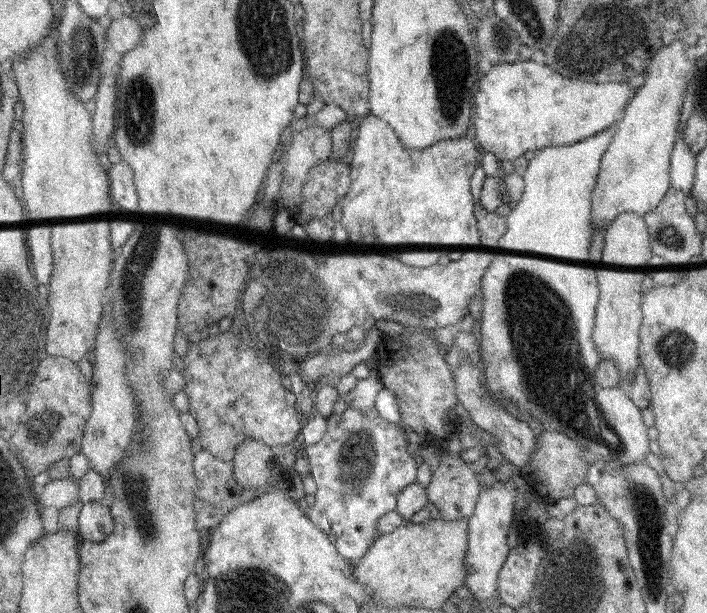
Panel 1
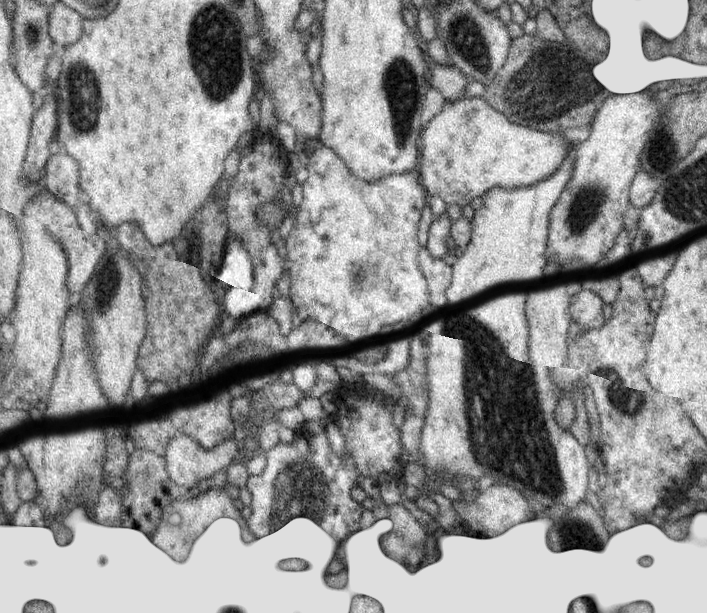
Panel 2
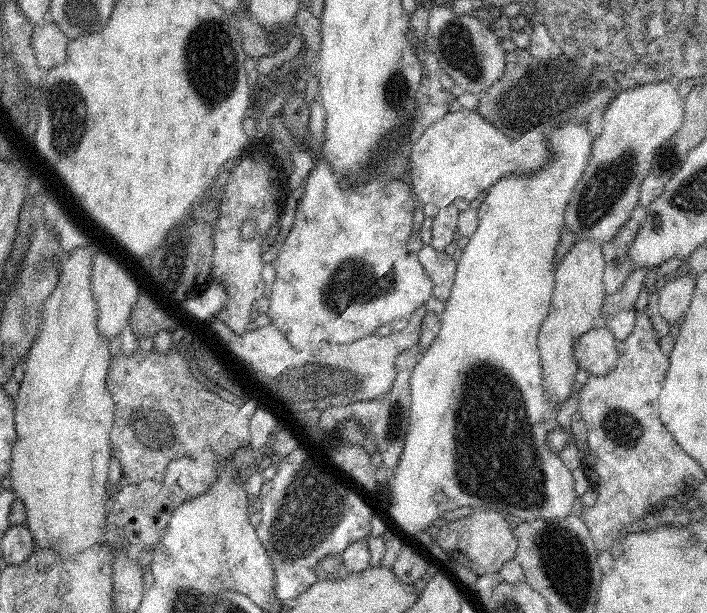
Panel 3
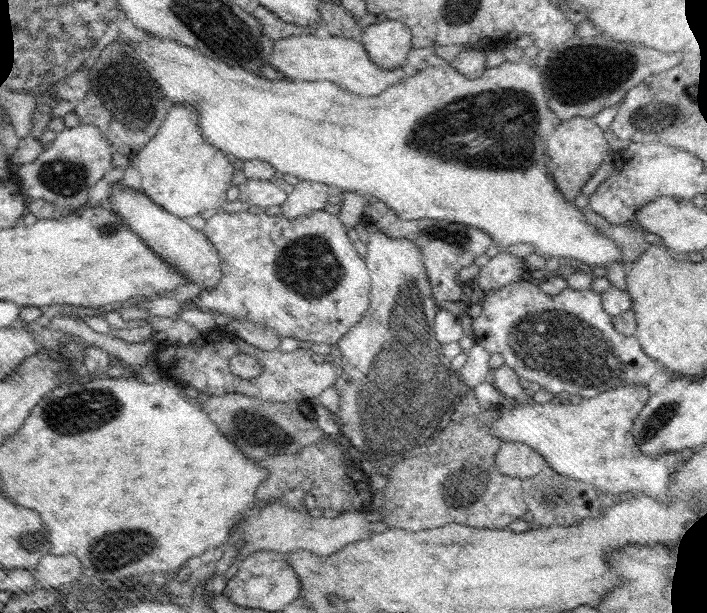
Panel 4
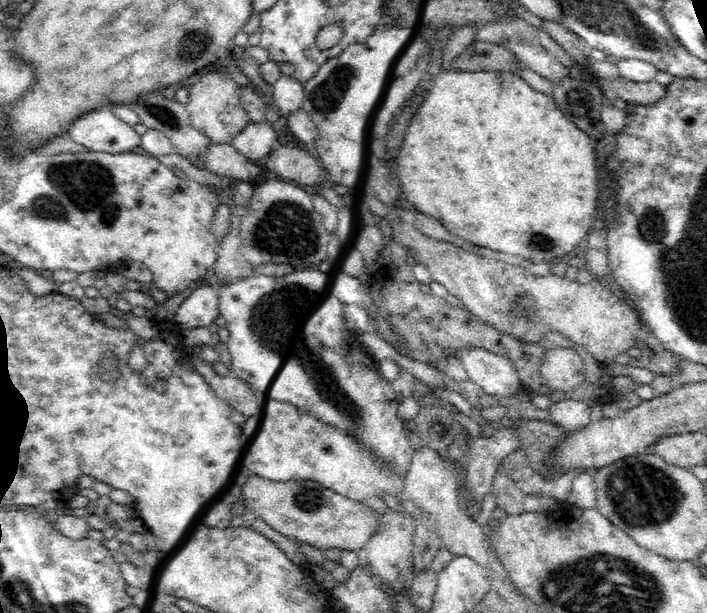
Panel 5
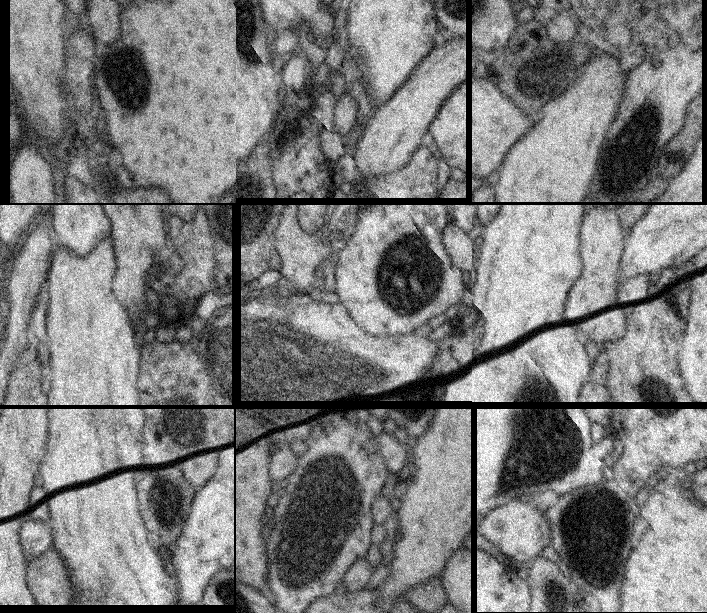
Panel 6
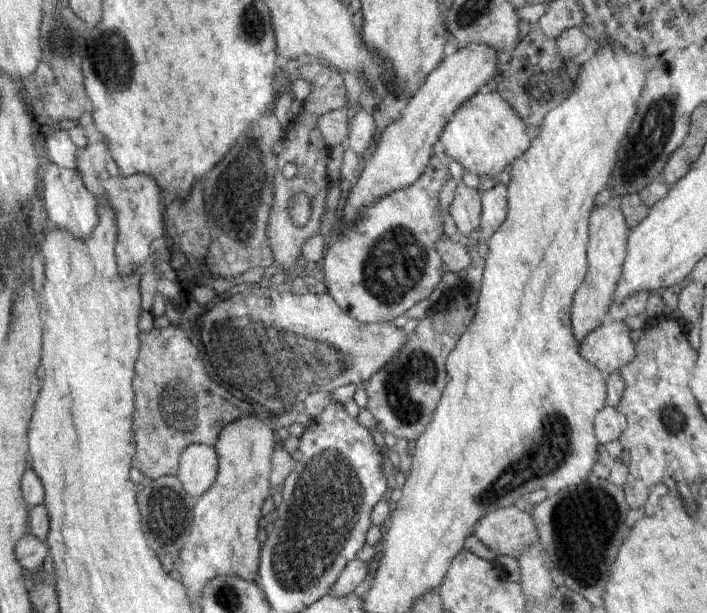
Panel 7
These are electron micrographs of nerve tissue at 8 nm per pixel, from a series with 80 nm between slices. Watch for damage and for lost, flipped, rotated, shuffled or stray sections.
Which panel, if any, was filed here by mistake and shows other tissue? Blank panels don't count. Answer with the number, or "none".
5

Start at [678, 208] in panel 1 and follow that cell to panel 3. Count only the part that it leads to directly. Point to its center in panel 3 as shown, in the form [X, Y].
[618, 268]

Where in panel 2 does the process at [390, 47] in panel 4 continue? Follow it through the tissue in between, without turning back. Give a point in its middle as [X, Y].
[588, 310]

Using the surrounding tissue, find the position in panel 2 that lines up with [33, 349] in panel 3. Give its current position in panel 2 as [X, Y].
[54, 375]

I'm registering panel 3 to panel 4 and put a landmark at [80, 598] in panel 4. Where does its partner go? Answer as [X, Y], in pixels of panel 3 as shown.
[16, 64]

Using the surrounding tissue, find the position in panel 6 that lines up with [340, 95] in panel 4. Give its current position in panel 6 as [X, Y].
[562, 287]

